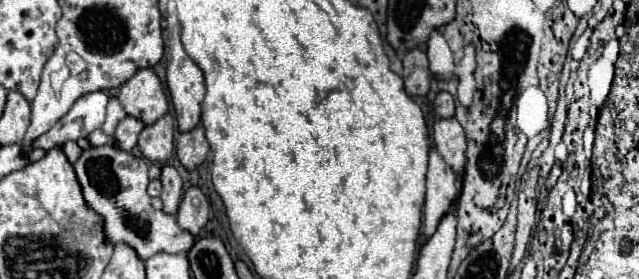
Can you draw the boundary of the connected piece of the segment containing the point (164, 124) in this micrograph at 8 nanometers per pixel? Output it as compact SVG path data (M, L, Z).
M166 114L152 126L146 126L140 132L138 148L150 162L168 162L174 152L174 118Z

